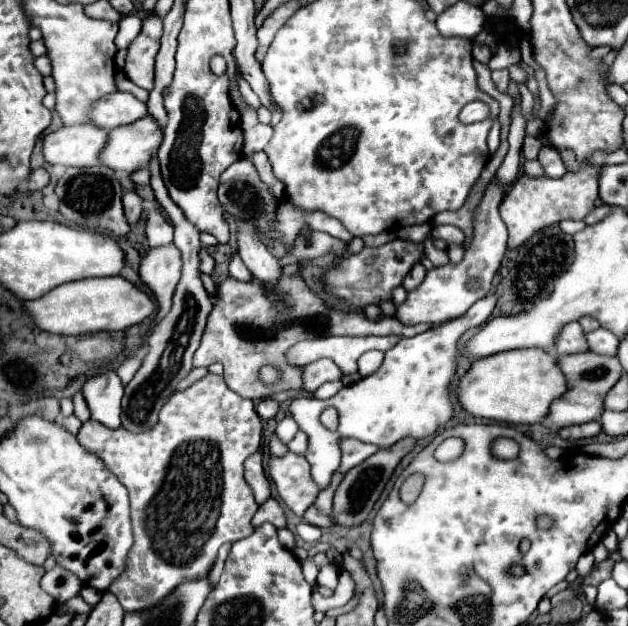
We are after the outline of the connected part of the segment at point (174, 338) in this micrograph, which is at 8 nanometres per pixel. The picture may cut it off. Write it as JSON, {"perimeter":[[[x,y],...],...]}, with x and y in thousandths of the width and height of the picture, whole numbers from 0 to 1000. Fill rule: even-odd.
{"perimeter":[[[244,249],[240,262],[240,297],[247,304],[247,316],[250,323],[263,332],[263,339],[272,345],[275,361],[279,361],[279,393],[288,399],[291,406],[291,438],[288,447],[282,454],[279,473],[275,473],[275,489],[269,495],[269,502],[244,524],[234,550],[237,550],[237,562],[228,572],[225,588],[215,594],[212,607],[199,617],[199,633],[196,633],[196,665],[193,665],[193,681],[205,690],[231,690],[240,687],[250,677],[250,665],[253,655],[260,652],[263,639],[272,636],[272,629],[282,623],[279,613],[285,613],[307,588],[307,565],[320,546],[320,534],[326,527],[330,518],[330,505],[339,495],[339,479],[336,473],[326,466],[323,450],[320,450],[320,431],[317,431],[317,399],[320,399],[320,387],[317,387],[317,367],[301,358],[301,351],[295,348],[295,342],[288,339],[285,329],[279,329],[279,323],[269,316],[266,300],[256,288],[256,275],[253,275],[253,259]]]}

